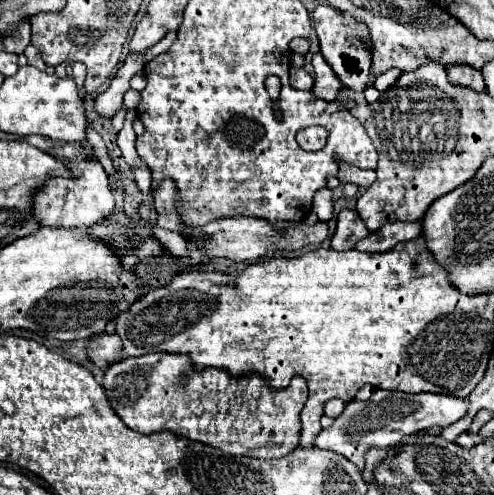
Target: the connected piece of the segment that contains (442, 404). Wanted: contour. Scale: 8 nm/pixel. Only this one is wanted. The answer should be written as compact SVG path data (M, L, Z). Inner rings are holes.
M385 390L385 402L349 402L339 418L333 420L329 428L323 428L313 446L323 450L333 450L337 454L343 454L347 460L351 460L359 472L363 472L365 466L365 452L371 448L381 448L389 444L397 444L403 440L403 436L415 434L419 430L427 430L433 426L449 426L457 422L467 412L467 400L465 398L453 398L453 396L437 396L437 394L405 394L405 392L393 392Z

